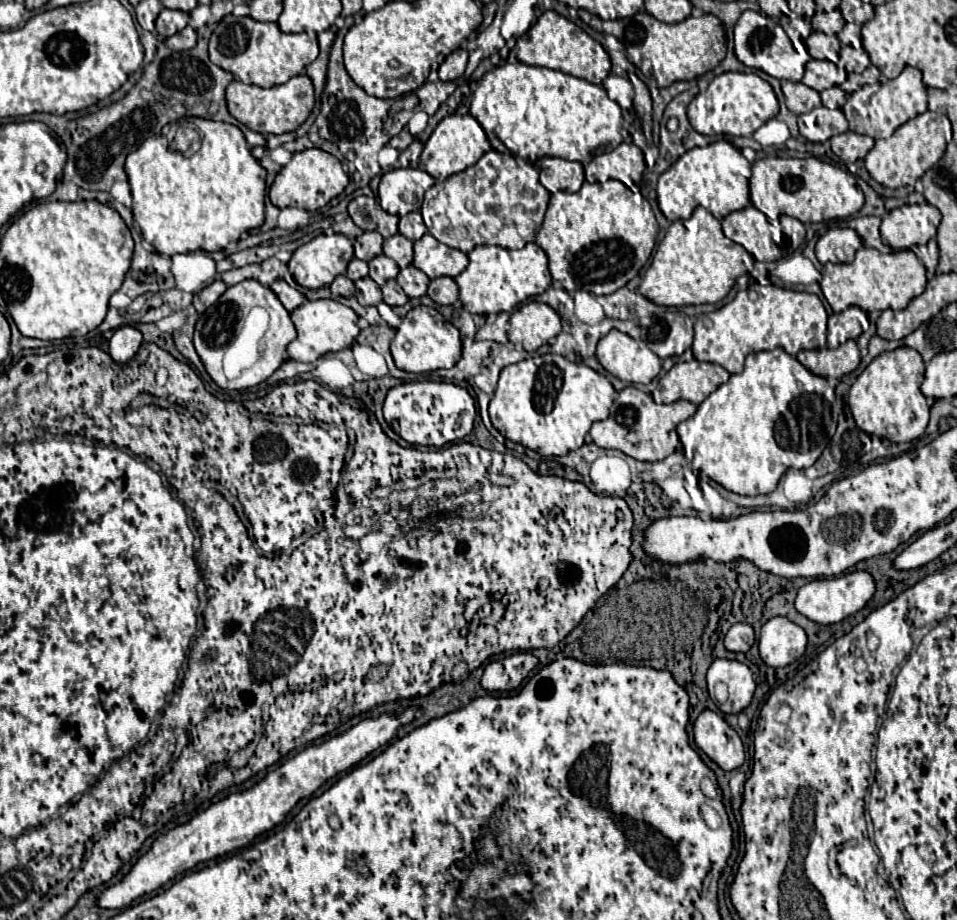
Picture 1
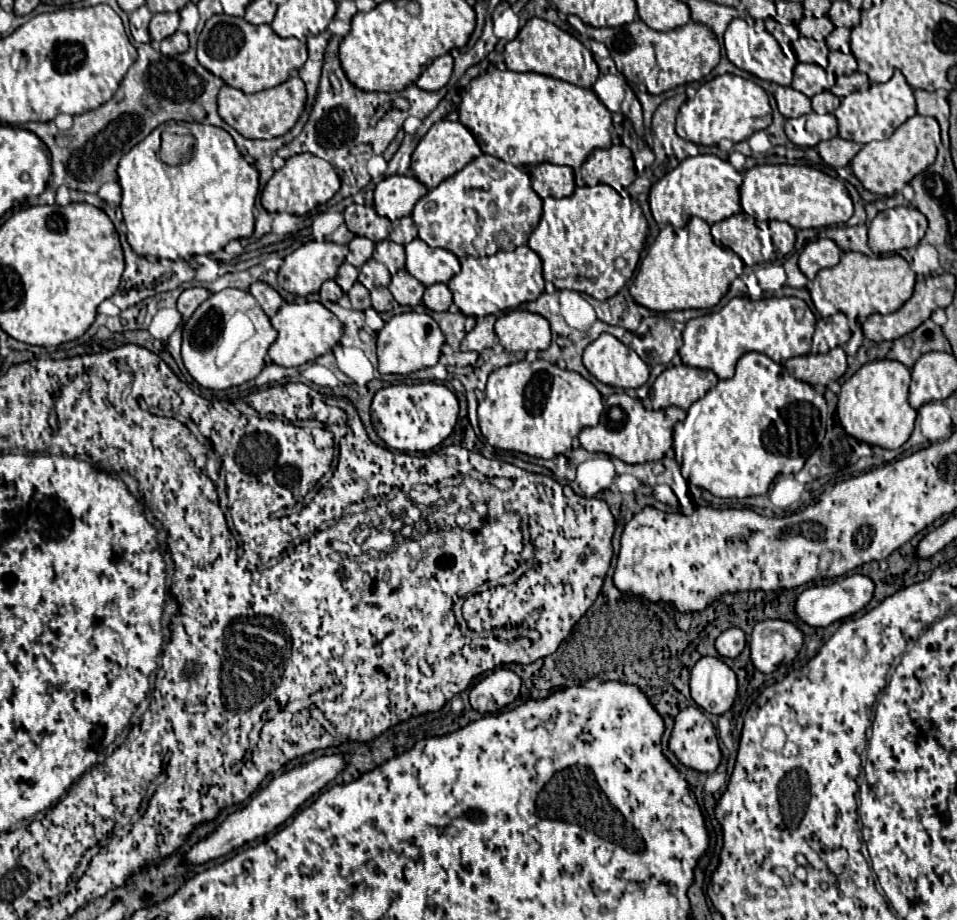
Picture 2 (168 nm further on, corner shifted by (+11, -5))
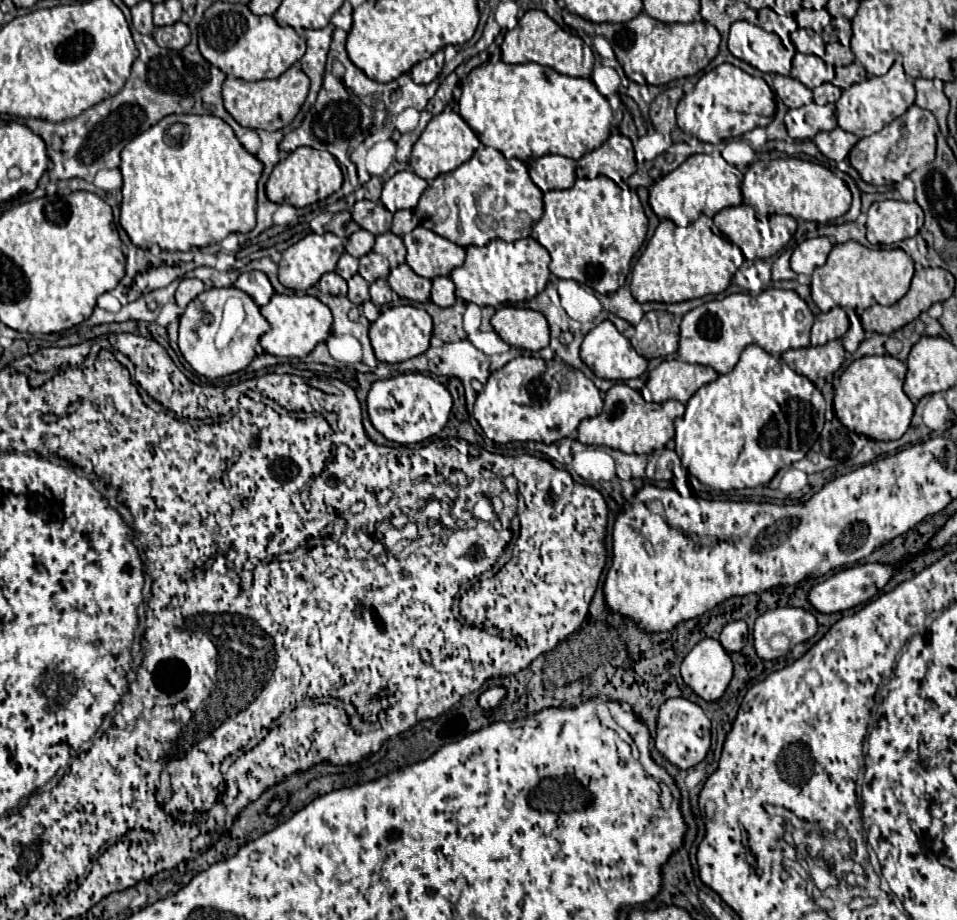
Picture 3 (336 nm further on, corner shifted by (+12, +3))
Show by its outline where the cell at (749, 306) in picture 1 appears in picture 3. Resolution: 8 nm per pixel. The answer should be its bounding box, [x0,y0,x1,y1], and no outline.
[680,288,814,374]

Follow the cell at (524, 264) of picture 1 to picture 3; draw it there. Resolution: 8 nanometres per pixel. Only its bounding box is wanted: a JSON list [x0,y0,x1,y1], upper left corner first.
[450,238,550,306]

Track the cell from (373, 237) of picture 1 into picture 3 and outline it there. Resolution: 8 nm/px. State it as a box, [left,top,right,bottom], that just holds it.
[346,230,374,258]

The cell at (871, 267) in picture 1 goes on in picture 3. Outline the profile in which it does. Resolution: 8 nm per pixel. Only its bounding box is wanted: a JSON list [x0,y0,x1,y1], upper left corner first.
[812,240,914,314]

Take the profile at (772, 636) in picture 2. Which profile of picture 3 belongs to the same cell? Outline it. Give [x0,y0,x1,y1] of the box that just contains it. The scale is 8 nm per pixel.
[754,606,816,660]

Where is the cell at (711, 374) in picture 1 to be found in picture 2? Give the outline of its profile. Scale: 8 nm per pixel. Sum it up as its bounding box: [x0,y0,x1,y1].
[651,366,719,410]

